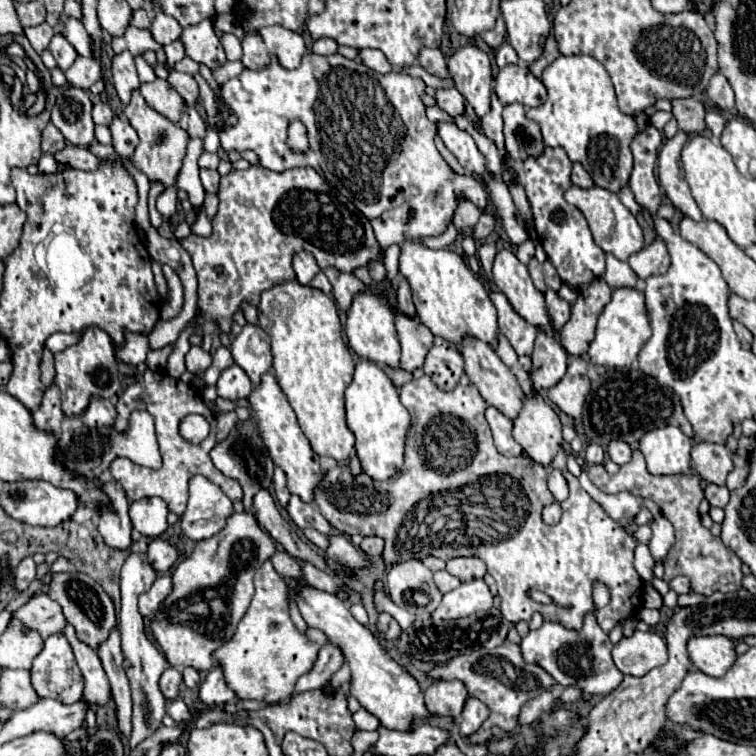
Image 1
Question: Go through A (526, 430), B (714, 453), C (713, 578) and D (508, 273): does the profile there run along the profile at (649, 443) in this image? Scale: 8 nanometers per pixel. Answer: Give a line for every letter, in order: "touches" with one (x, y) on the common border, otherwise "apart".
A: apart
B: touches (690, 458)
C: touches (658, 474)
D: apart

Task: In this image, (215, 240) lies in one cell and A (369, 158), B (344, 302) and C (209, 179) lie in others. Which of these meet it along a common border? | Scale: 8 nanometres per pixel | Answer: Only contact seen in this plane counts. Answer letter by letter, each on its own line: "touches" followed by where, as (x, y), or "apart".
A: touches (336, 189)
B: touches (337, 268)
C: touches (219, 185)

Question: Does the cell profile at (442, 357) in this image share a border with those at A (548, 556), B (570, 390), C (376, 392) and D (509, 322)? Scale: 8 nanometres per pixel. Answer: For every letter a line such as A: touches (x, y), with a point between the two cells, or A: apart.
A: touches (438, 386)
B: apart
C: apart
D: apart

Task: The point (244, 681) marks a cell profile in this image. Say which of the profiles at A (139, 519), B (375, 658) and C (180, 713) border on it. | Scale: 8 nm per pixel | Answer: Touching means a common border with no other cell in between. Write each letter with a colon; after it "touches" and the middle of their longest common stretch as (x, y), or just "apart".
A: apart
B: touches (321, 630)
C: apart

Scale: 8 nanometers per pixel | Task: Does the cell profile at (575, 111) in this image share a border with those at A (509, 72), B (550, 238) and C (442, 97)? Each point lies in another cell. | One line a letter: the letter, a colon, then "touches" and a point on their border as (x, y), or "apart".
A: touches (546, 95)
B: touches (564, 151)
C: apart

